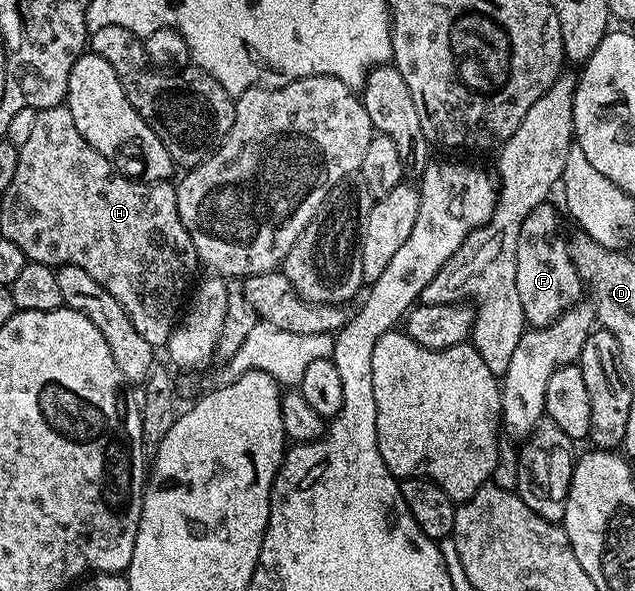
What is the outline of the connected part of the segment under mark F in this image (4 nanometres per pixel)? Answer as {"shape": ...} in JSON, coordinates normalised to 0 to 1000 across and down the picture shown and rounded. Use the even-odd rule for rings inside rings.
{"shape":[[[866,343],[846,347],[838,364],[825,371],[825,384],[819,384],[819,404],[813,411],[813,492],[819,492],[819,519],[825,519],[828,548],[835,553],[869,547],[877,536],[888,533],[888,526],[918,508],[920,477],[898,437],[894,401],[893,396],[885,396],[885,374]]]}

